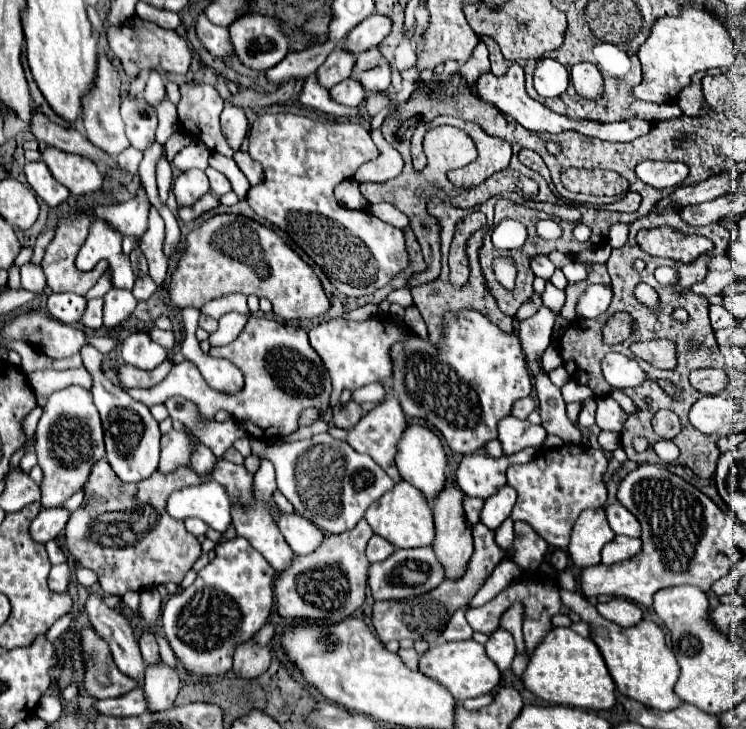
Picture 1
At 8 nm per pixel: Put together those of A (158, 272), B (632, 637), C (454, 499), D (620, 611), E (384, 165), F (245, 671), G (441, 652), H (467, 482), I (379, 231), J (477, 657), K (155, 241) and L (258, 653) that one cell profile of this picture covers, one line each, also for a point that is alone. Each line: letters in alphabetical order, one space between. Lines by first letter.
A K
B
C
D
E
F L
G J
H
I

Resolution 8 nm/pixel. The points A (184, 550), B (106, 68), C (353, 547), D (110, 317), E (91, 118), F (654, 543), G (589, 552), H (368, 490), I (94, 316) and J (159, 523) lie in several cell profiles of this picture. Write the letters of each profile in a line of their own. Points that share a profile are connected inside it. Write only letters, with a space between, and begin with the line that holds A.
A J
B E
C
D
F
G
H
I

